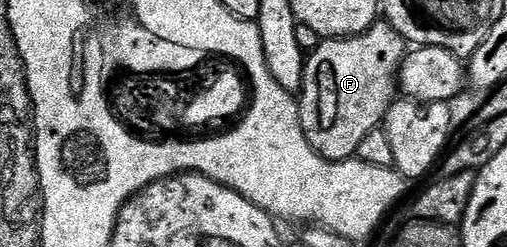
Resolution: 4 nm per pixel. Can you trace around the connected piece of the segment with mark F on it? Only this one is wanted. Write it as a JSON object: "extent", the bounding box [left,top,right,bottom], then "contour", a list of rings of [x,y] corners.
{"extent":[299,20,407,162],"contour":[[[384,20],[374,22],[372,28],[364,30],[362,34],[356,34],[354,38],[331,38],[322,41],[316,50],[308,55],[305,63],[305,78],[302,80],[302,86],[299,91],[299,105],[301,108],[301,127],[307,136],[307,140],[311,144],[311,148],[317,154],[323,155],[327,162],[344,162],[352,159],[357,153],[363,136],[367,136],[367,132],[378,129],[385,121],[385,113],[389,111],[390,106],[395,101],[395,95],[399,90],[399,75],[401,72],[401,64],[405,61],[407,53],[407,43],[403,36],[399,36],[399,32],[395,32],[390,28],[389,23]]]}

